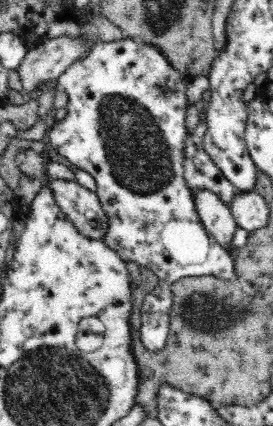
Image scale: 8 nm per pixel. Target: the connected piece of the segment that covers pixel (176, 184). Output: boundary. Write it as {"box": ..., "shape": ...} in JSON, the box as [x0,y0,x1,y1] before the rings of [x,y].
{"box":[50,36,235,352],"shape":[[[126,36],[114,42],[94,45],[82,62],[70,67],[58,78],[69,96],[68,114],[52,126],[50,144],[68,162],[89,172],[95,179],[95,193],[108,215],[109,227],[104,244],[115,250],[127,263],[135,262],[150,269],[159,278],[157,291],[146,295],[141,306],[141,341],[151,352],[162,350],[169,337],[170,311],[173,305],[171,286],[179,278],[213,276],[233,281],[235,260],[220,243],[208,234],[196,211],[193,191],[184,176],[184,153],[189,130],[185,121],[189,107],[186,94],[189,81],[168,62],[157,46]]]}

